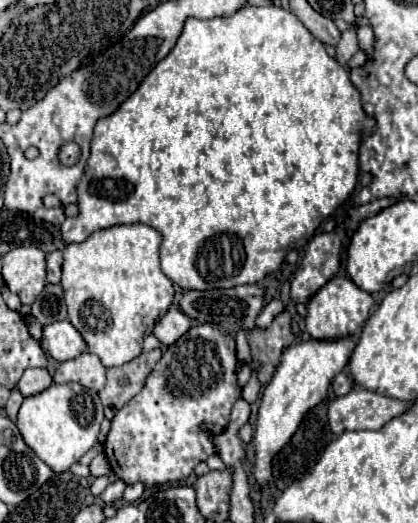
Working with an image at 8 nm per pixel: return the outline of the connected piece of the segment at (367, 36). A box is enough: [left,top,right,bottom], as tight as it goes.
[358,25,374,55]

